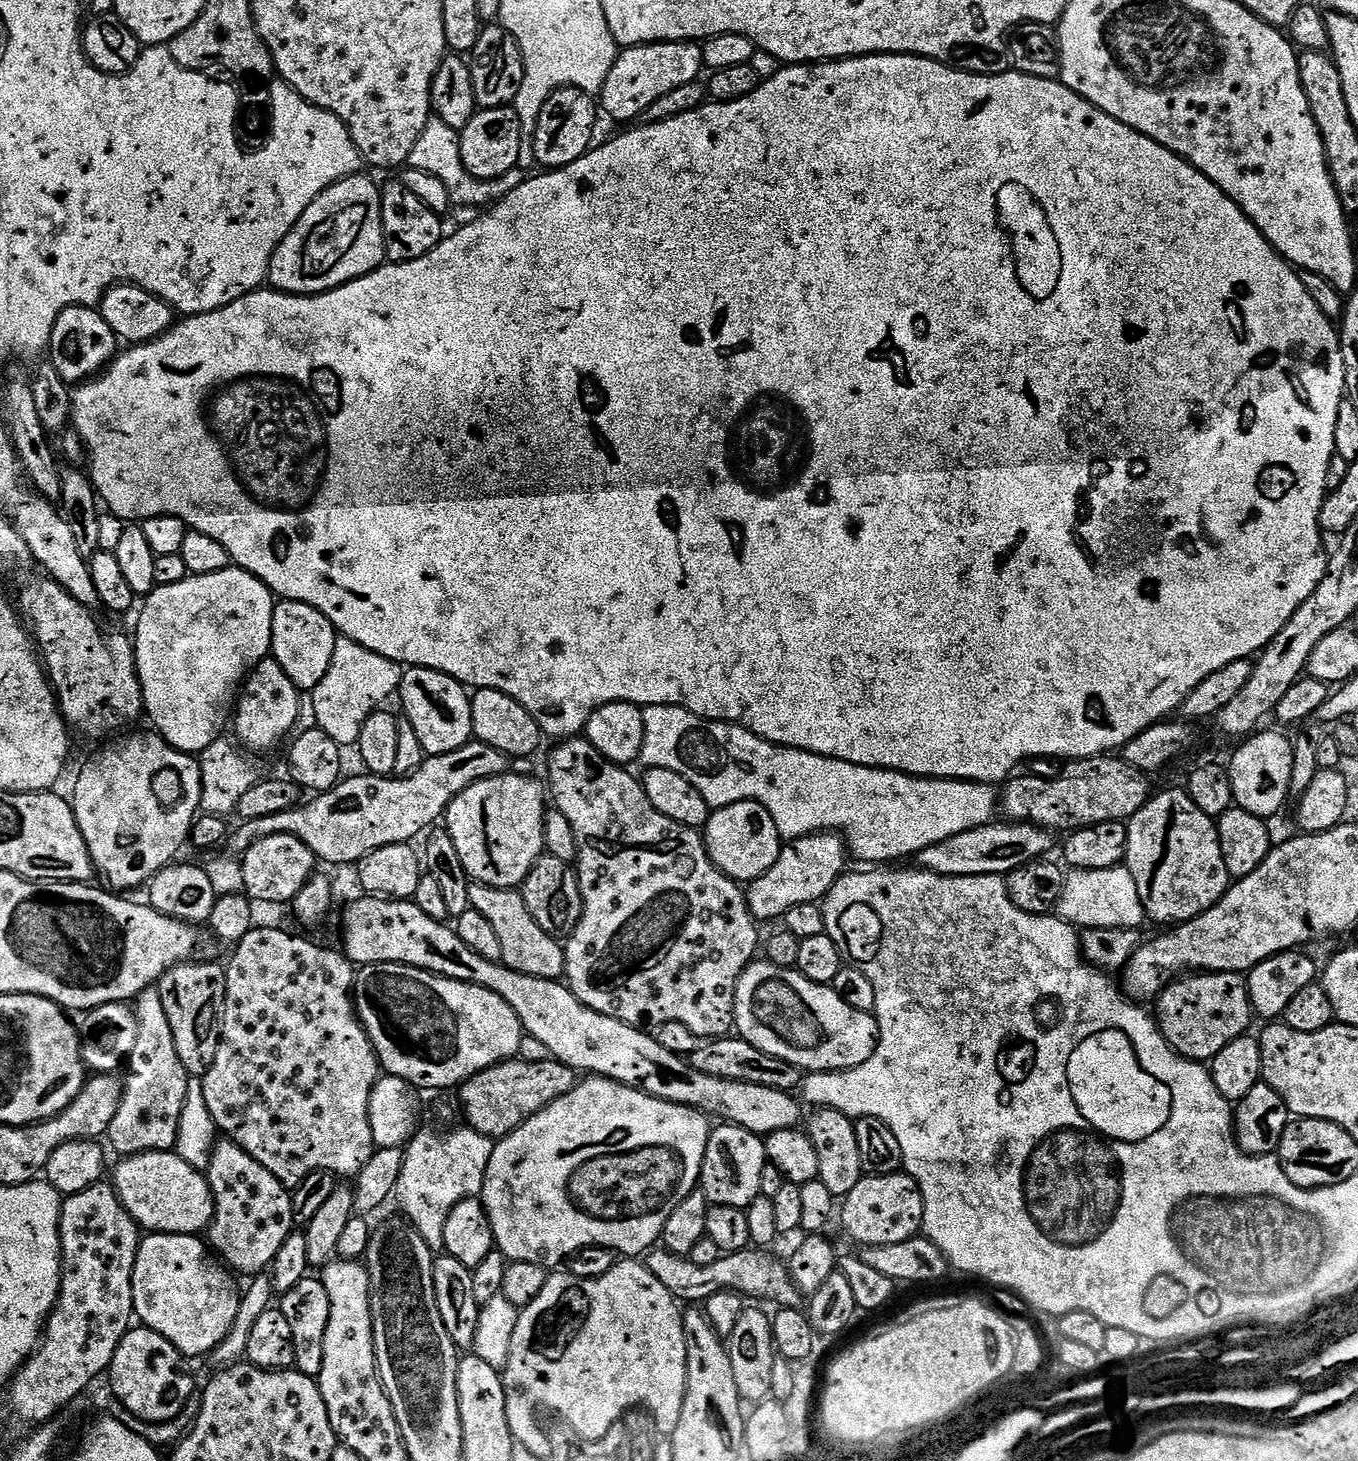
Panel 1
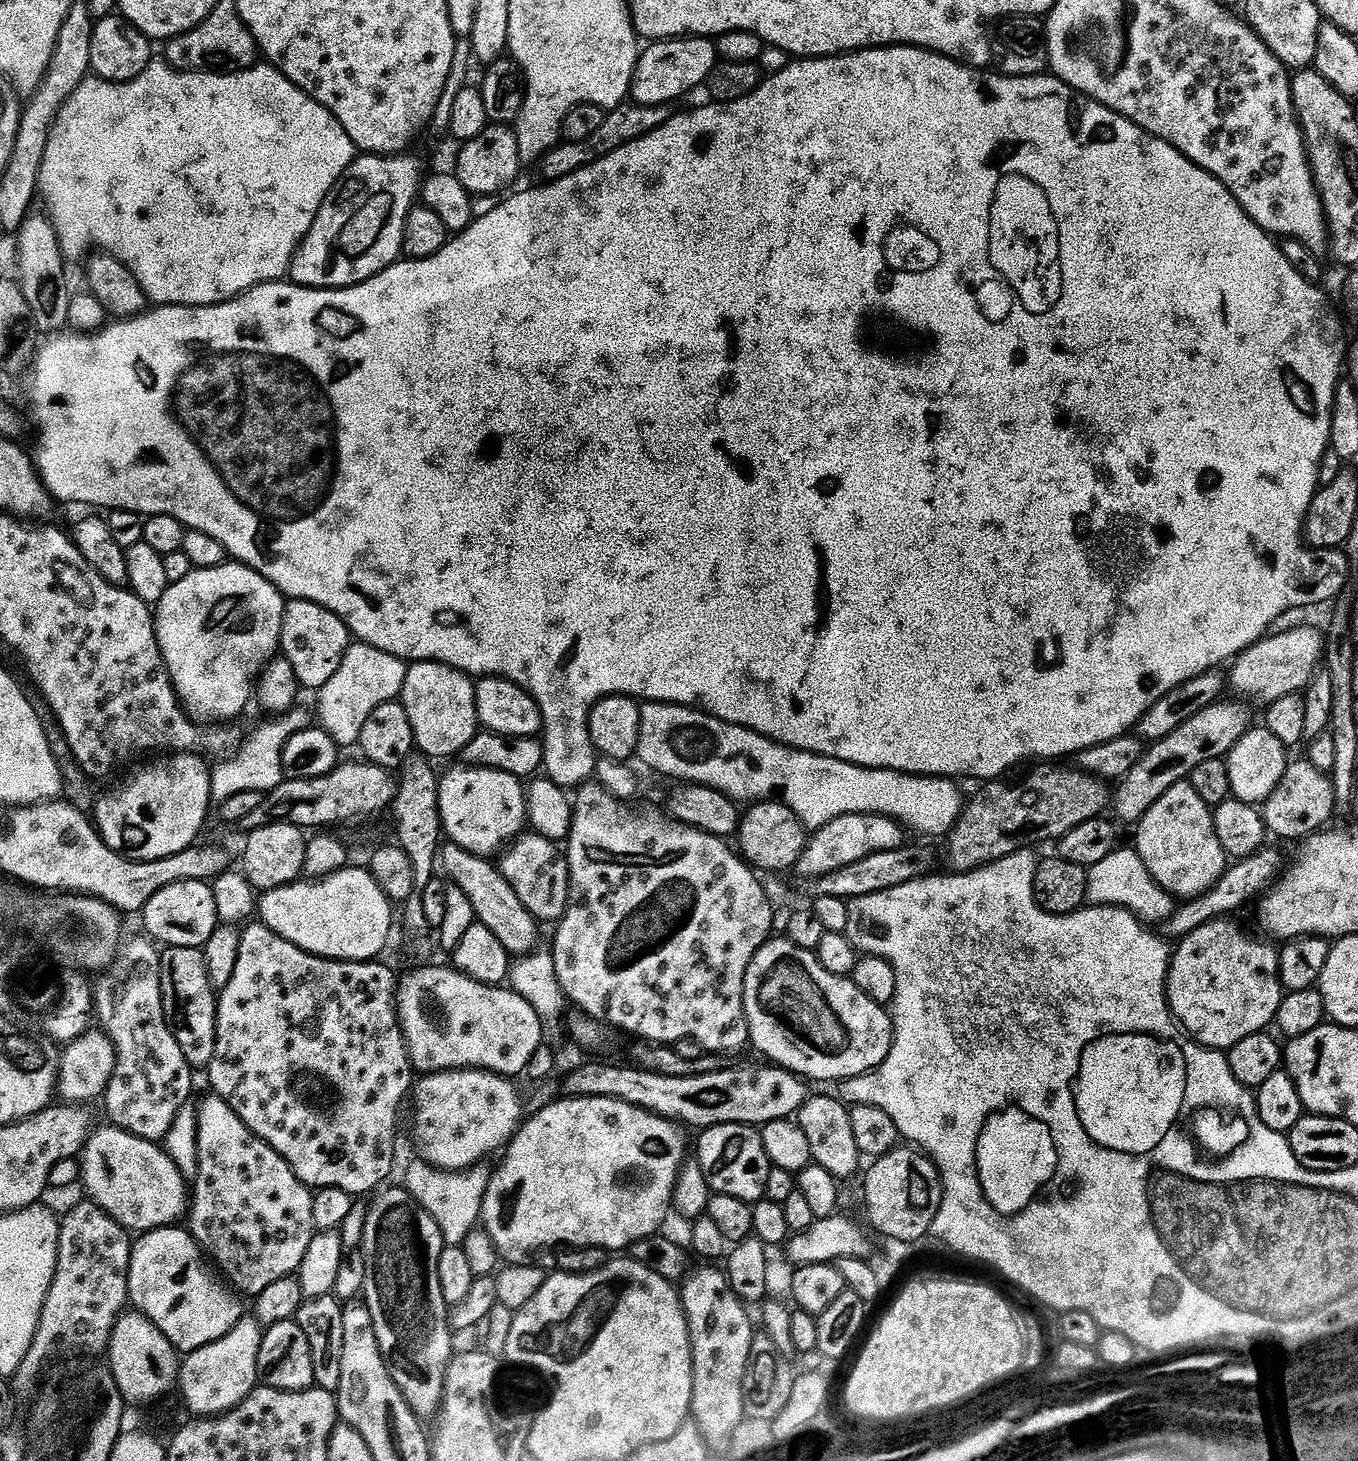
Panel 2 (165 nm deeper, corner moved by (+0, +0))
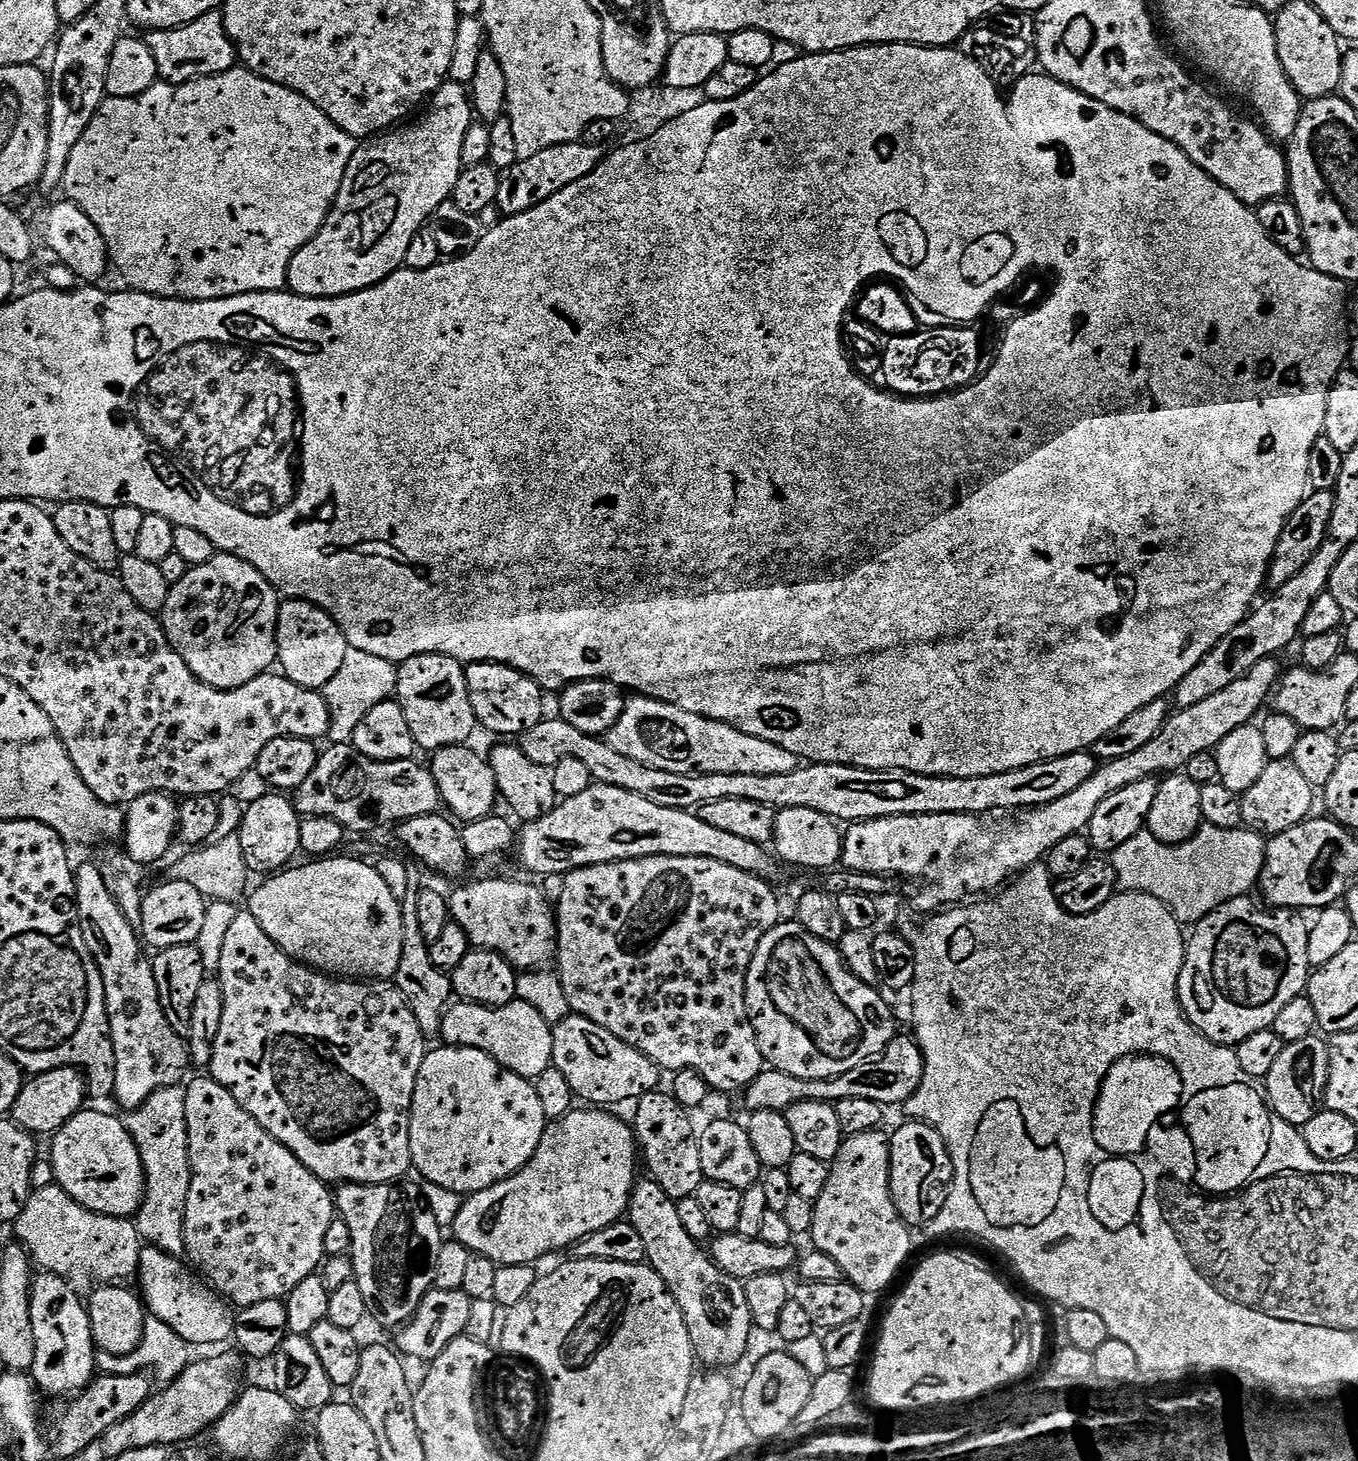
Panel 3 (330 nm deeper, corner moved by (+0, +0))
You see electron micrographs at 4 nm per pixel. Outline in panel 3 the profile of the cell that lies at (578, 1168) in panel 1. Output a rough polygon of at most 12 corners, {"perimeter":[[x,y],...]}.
{"perimeter":[[608,1110],[545,1127],[469,1195],[455,1243],[531,1264],[621,1223],[633,1129]]}

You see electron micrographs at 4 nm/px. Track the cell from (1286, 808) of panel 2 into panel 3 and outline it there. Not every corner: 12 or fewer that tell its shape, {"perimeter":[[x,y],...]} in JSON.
{"perimeter":[[1269,760],[1242,793],[1242,825],[1271,838],[1313,815],[1317,793]]}

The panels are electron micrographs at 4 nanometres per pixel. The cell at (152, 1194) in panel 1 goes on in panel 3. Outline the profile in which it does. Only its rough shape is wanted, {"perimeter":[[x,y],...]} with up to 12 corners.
{"perimeter":[[82,1110],[54,1133],[55,1183],[132,1218],[145,1178],[128,1125]]}

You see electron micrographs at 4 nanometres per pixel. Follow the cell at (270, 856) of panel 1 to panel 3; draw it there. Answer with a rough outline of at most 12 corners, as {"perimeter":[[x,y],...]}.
{"perimeter":[[284,794],[243,809],[249,873],[276,874],[301,851],[301,813]]}

